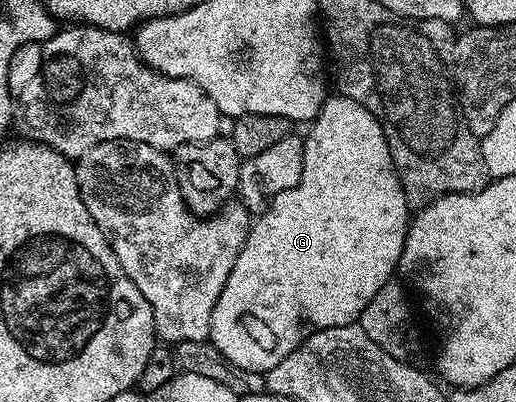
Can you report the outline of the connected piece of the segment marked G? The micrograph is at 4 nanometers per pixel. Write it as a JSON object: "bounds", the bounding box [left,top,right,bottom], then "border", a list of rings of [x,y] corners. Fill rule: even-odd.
{"bounds":[209,94,408,373],"border":[[[339,94],[330,102],[326,111],[314,118],[308,130],[310,132],[305,132],[304,135],[304,169],[300,181],[292,189],[277,195],[270,202],[270,208],[253,220],[244,245],[240,249],[240,257],[236,257],[236,265],[232,265],[232,273],[228,273],[224,293],[220,293],[216,309],[212,309],[209,342],[223,354],[224,358],[240,366],[241,369],[265,373],[280,365],[280,361],[284,361],[284,357],[288,357],[288,353],[298,348],[312,332],[351,327],[353,323],[359,322],[365,316],[370,302],[381,292],[378,290],[386,282],[388,284],[391,282],[394,273],[394,262],[398,247],[401,245],[401,237],[399,220],[395,216],[393,219],[390,211],[397,212],[407,202],[408,196],[402,187],[396,165],[392,161],[392,149],[388,149],[386,131],[380,125],[380,121],[376,121],[376,113],[372,113],[368,105],[360,105],[360,101],[352,101],[346,95]]]}

